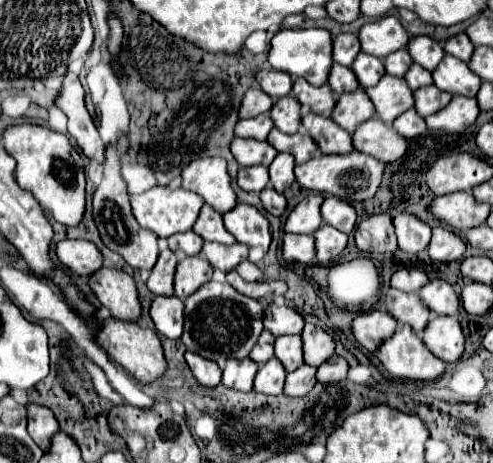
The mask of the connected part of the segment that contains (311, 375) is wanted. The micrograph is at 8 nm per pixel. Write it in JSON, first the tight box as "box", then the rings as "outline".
{"box":[283,366,315,396],"outline":[[[299,366],[297,370],[289,372],[285,378],[285,388],[283,392],[287,396],[305,396],[313,386],[315,386],[315,368],[313,366]]]}

